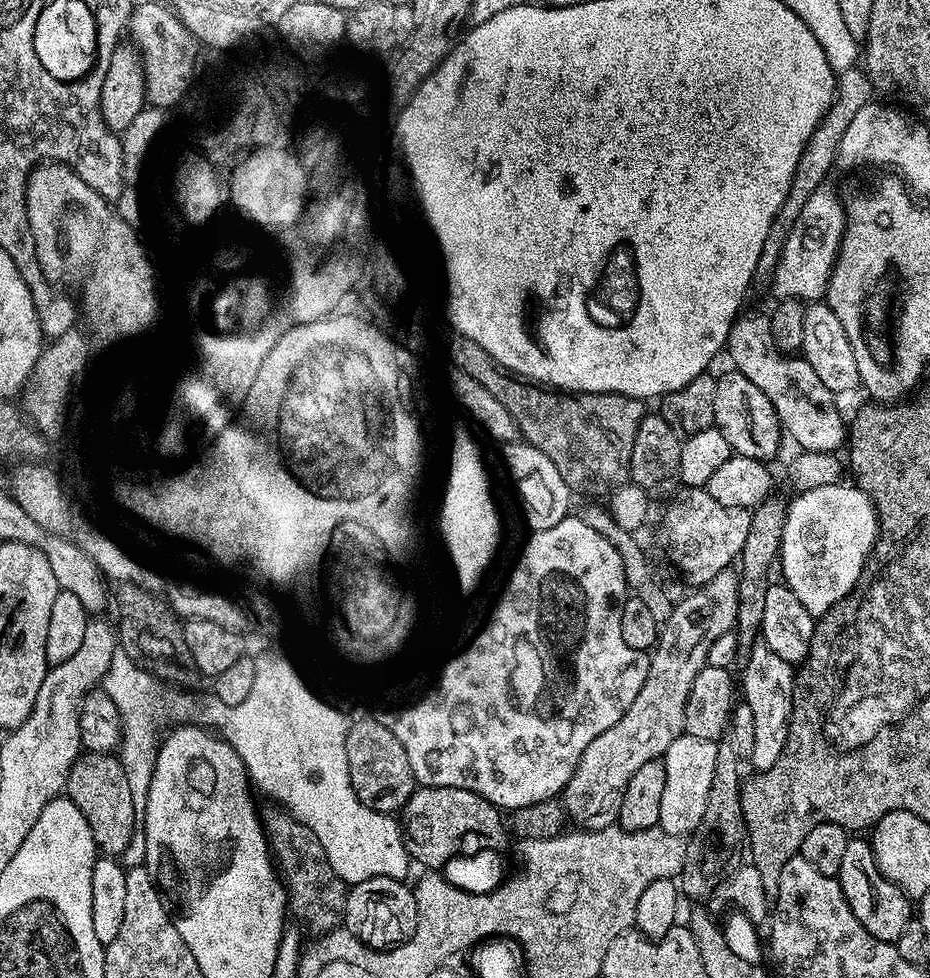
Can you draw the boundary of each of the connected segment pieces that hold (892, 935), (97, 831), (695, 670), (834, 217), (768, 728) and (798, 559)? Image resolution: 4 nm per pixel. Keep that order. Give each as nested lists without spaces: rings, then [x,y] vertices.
[[[849,839],[838,879],[850,910],[854,910],[854,918],[858,918],[858,922],[862,922],[862,926],[866,926],[874,938],[894,942],[913,920],[913,901],[878,870],[871,843],[867,839]]]
[[[84,754],[74,762],[68,775],[66,795],[84,816],[97,849],[105,857],[116,858],[132,848],[137,801],[131,797],[130,785],[119,759],[112,754]]]
[[[727,575],[716,576],[673,607],[671,621],[655,649],[648,681],[638,698],[622,719],[584,751],[576,773],[562,793],[564,811],[577,829],[598,832],[613,827],[620,819],[622,798],[634,774],[650,761],[661,759],[670,744],[686,732],[687,710],[696,679],[708,664],[714,642],[725,639],[736,626],[740,582],[728,579]]]
[[[828,186],[820,187],[810,195],[794,230],[786,240],[780,261],[771,275],[770,286],[780,300],[803,300],[816,302],[827,293],[832,277],[832,268],[840,254],[840,244],[844,241],[846,208]]]
[[[758,640],[749,649],[750,656],[740,678],[743,701],[750,706],[754,714],[754,750],[750,763],[759,773],[772,768],[778,758],[785,752],[789,742],[789,727],[792,725],[793,690],[796,672],[793,665],[788,664],[775,650],[764,641]]]
[[[830,485],[825,488],[810,489],[803,491],[800,498],[789,507],[787,522],[784,524],[783,542],[778,559],[778,568],[784,571],[782,576],[783,583],[788,585],[790,590],[794,590],[794,594],[798,594],[798,602],[802,602],[802,606],[806,606],[806,610],[812,613],[813,617],[819,618],[825,612],[829,612],[839,600],[845,600],[847,596],[852,595],[852,589],[860,584],[860,575],[864,569],[864,565],[868,563],[869,556],[872,555],[872,547],[876,545],[878,535],[878,517],[876,508],[872,504],[872,499],[864,493],[860,488],[855,486]]]

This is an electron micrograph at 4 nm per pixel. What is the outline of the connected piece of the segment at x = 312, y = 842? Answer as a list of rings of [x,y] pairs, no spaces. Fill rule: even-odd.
[[[268,807],[272,808],[263,809],[262,823],[268,834],[274,863],[290,897],[291,915],[296,915],[315,934],[325,934],[341,927],[349,885],[338,874],[334,874],[318,838],[314,838],[305,824],[299,824],[291,812],[283,807]]]

